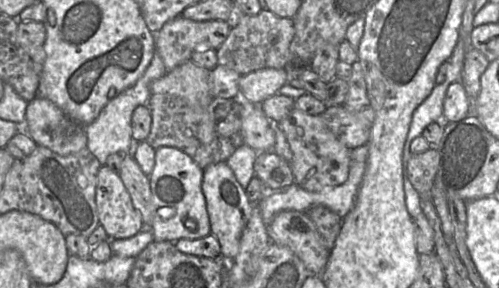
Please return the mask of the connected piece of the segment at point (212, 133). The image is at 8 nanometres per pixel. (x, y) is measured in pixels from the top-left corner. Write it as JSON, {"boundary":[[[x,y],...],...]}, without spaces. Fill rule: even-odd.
{"boundary":[[[153,94],[147,103],[152,124],[147,143],[155,150],[162,146],[174,147],[189,155],[201,168],[219,162],[226,162],[236,147],[230,138],[225,138],[216,131],[216,122],[212,108],[194,107],[184,99],[169,94]]]}

